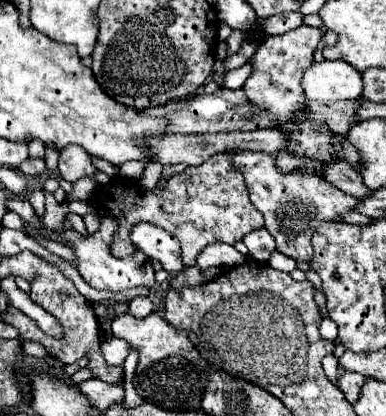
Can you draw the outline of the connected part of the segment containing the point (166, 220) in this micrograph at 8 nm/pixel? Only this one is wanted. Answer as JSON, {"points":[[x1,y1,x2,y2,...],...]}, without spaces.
{"points":[[218,153,196,167,186,167,184,173,168,179,164,189,142,191,136,183,116,179,110,185,102,187,98,197,94,199,96,207,112,213,120,221,120,229,114,235,114,257,126,257,134,253,134,245,130,241,132,225,140,221,148,221,156,227,166,229,174,237,178,237,182,245,182,261,184,267,196,265,196,255,210,243,222,241,234,245,246,233,262,229,264,217,248,199,248,187,244,181,244,173,234,167,228,153]]}

